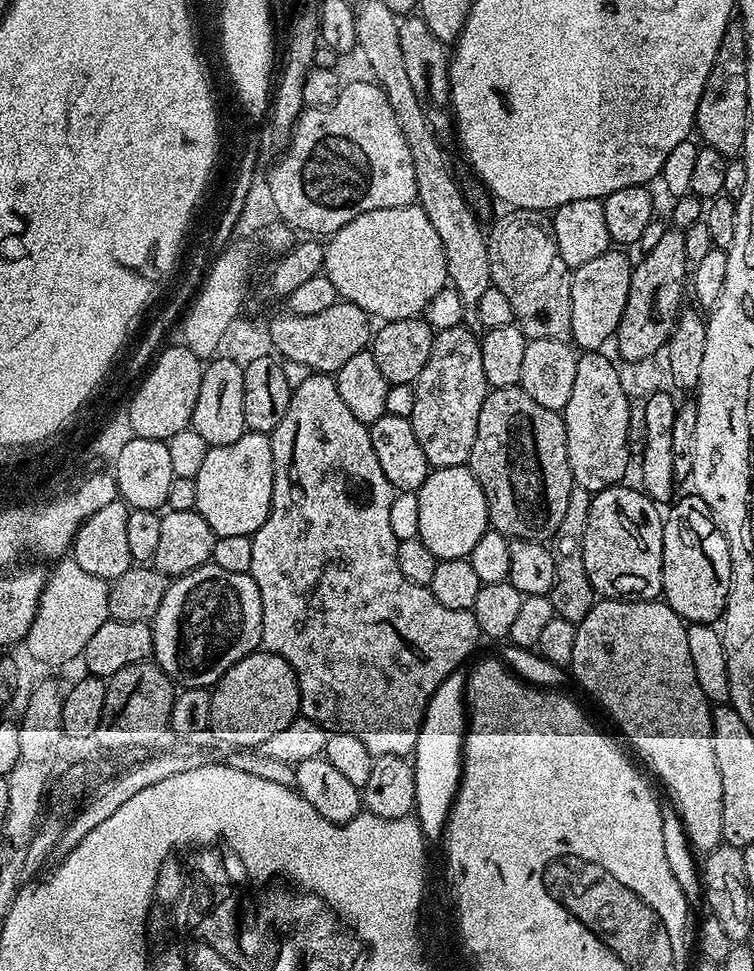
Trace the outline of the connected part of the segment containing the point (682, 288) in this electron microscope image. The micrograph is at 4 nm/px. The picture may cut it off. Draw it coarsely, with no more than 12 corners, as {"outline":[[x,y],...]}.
{"outline":[[665,227],[635,261],[615,338],[655,357],[682,311],[686,238]]}

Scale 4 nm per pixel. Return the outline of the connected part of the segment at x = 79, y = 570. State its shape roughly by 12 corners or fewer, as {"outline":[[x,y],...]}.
{"outline":[[63,557],[24,647],[79,659],[110,618],[107,581]]}

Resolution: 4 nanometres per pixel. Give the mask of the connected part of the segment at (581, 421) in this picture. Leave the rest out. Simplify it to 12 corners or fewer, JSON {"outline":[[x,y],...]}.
{"outline":[[578,359],[563,410],[573,481],[593,494],[628,468],[620,369]]}

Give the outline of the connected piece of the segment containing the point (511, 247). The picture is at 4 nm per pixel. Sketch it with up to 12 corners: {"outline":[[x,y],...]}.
{"outline":[[539,208],[486,232],[492,287],[529,340],[568,340],[573,269]]}

